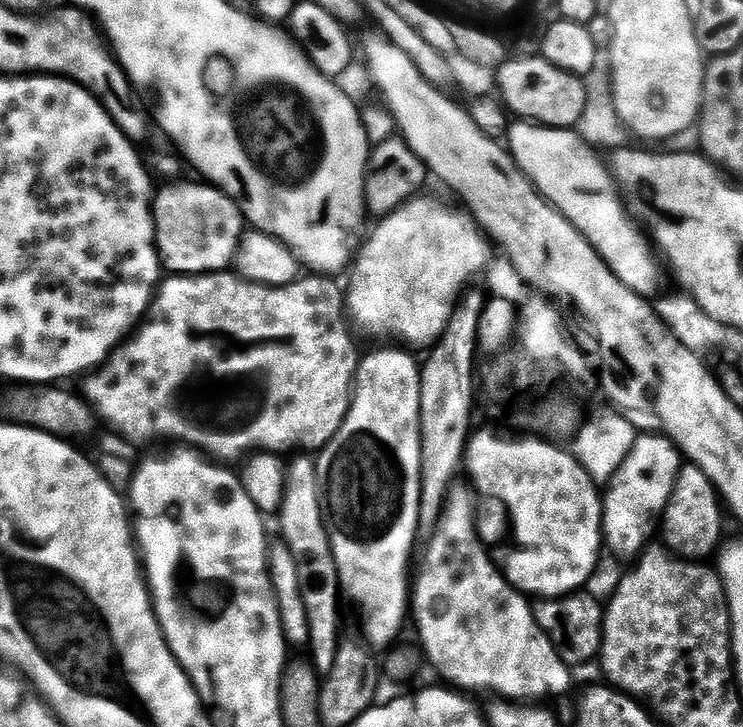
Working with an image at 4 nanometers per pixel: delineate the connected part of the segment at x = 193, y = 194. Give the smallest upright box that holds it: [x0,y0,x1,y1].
[155,184,246,276]

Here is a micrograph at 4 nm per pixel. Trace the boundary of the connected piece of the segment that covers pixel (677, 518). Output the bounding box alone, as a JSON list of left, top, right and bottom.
[662,462,724,561]

